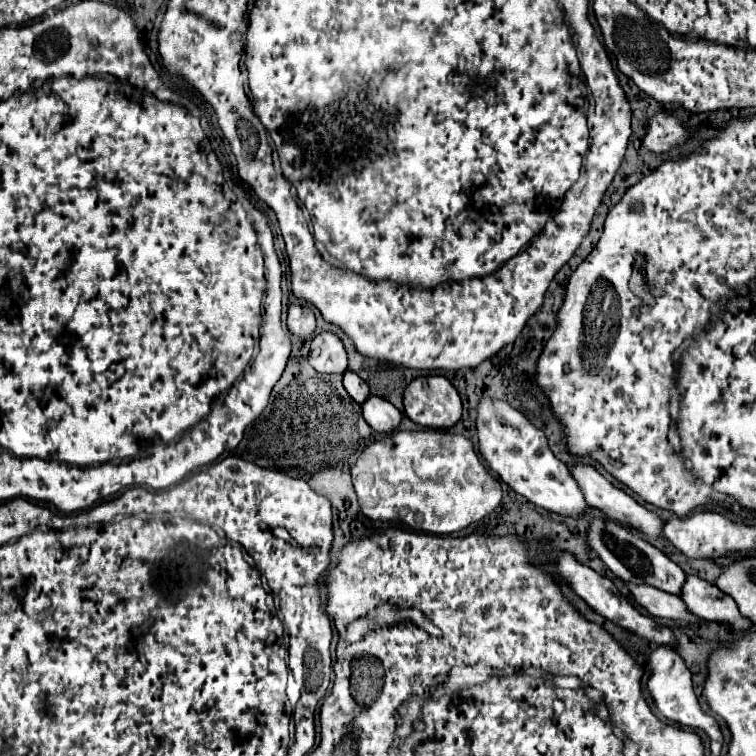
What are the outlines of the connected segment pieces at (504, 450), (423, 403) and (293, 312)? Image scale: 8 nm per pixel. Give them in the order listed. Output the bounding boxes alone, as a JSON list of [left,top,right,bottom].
[[477,397,591,517],[403,375,463,429],[287,305,315,337]]

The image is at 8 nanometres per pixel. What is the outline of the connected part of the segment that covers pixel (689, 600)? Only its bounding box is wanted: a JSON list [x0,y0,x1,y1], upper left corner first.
[681,575,751,631]

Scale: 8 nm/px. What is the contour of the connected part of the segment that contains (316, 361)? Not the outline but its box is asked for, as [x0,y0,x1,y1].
[309,333,347,373]

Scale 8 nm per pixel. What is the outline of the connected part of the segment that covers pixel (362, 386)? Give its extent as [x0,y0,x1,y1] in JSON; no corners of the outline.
[343,371,369,405]

